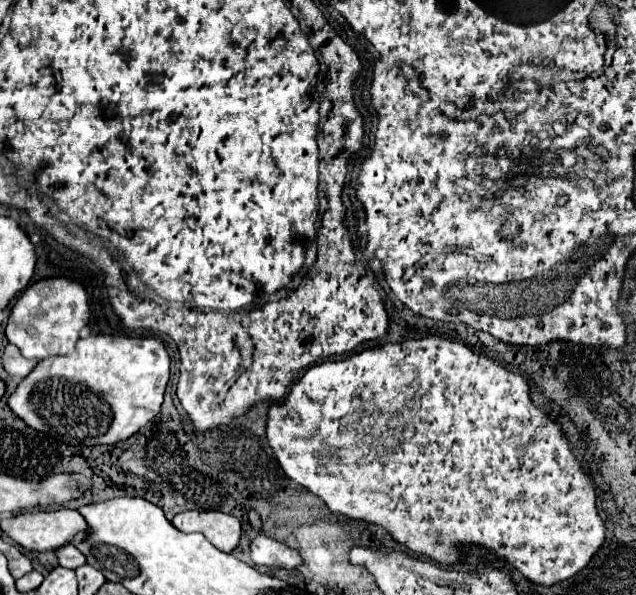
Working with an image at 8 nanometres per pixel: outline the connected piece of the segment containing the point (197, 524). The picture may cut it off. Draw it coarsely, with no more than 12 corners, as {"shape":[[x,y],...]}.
{"shape":[[219,510],[181,512],[181,532],[201,532],[223,552],[241,540],[241,522]]}

